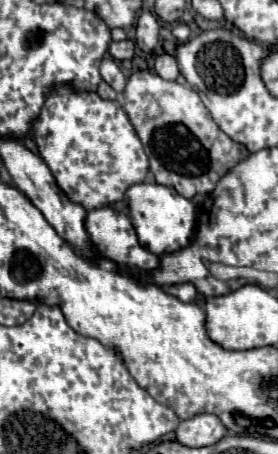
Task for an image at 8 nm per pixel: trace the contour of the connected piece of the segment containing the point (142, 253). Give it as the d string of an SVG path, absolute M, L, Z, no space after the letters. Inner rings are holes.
M104 206L104 208L94 208L86 214L86 220L84 220L84 226L86 226L86 232L88 232L88 238L90 242L94 244L94 248L114 260L116 264L120 266L130 266L130 268L138 268L138 270L158 270L160 268L160 258L152 252L148 252L146 248L140 246L138 242L138 236L136 236L136 230L130 222L130 218L126 214L116 214L116 210L112 206Z

